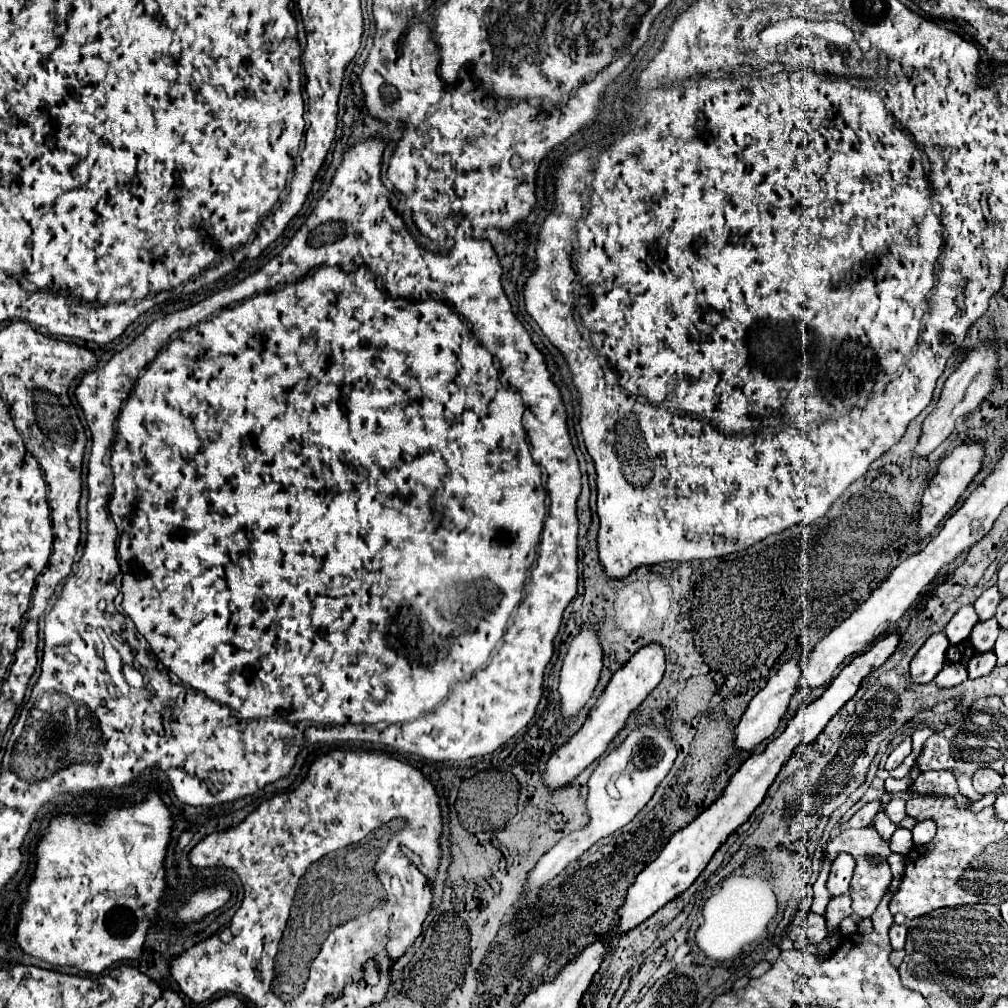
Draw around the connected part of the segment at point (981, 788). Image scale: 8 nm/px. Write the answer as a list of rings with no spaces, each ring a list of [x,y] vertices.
[[[980,769],[974,775],[974,789],[982,795],[996,793],[1002,789],[1002,775],[996,773],[994,769]]]

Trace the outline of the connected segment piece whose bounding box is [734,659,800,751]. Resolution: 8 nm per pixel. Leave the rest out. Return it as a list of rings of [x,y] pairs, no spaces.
[[[790,659],[784,663],[774,677],[768,679],[766,687],[754,695],[748,709],[744,711],[740,723],[734,729],[734,747],[738,751],[752,751],[756,745],[760,745],[764,739],[768,739],[780,725],[780,719],[786,715],[788,699],[794,695],[794,691],[800,685],[800,665],[796,659]]]

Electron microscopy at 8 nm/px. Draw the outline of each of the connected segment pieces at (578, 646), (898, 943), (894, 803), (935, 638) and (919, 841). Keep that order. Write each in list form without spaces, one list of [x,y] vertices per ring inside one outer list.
[[[594,625],[582,627],[580,633],[570,641],[568,653],[564,657],[562,669],[560,669],[560,695],[562,695],[562,717],[572,719],[590,699],[602,671],[602,645],[598,639],[598,631]]]
[[[892,925],[890,927],[890,945],[892,949],[904,949],[904,941],[906,941],[906,925]]]
[[[892,795],[892,799],[884,805],[884,813],[888,815],[888,819],[890,819],[892,823],[900,823],[900,821],[906,817],[904,799],[898,797],[898,795]]]
[[[934,633],[920,647],[920,651],[914,655],[914,659],[910,663],[912,681],[916,681],[916,683],[928,683],[928,681],[932,681],[940,673],[940,669],[944,667],[948,647],[950,647],[948,637],[944,633]]]
[[[930,819],[916,823],[914,829],[912,829],[912,841],[914,841],[916,847],[930,843],[934,835],[936,835],[936,825],[934,825],[934,821],[930,821]]]

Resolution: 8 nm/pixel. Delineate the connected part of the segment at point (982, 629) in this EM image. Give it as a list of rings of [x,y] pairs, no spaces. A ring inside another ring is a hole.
[[[992,617],[992,619],[988,619],[988,621],[980,621],[980,623],[974,627],[974,631],[972,631],[972,635],[970,635],[970,641],[972,641],[972,645],[974,645],[976,651],[984,653],[984,651],[990,651],[990,649],[992,649],[992,645],[996,643],[998,633],[1000,633],[1000,625],[998,625],[998,621]]]

